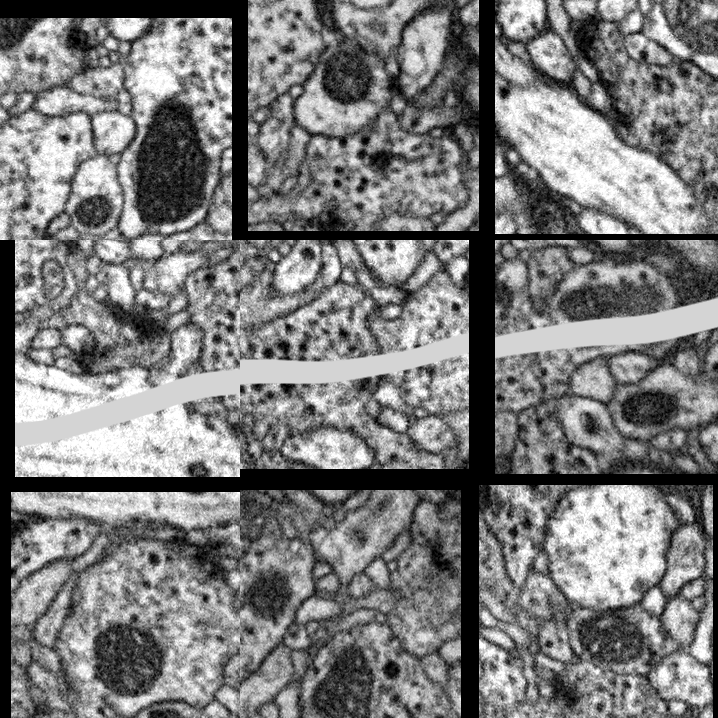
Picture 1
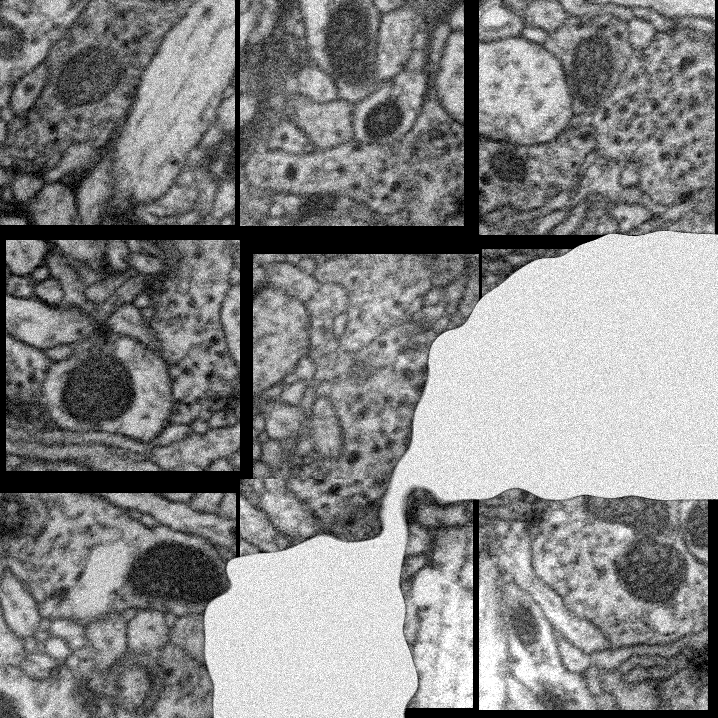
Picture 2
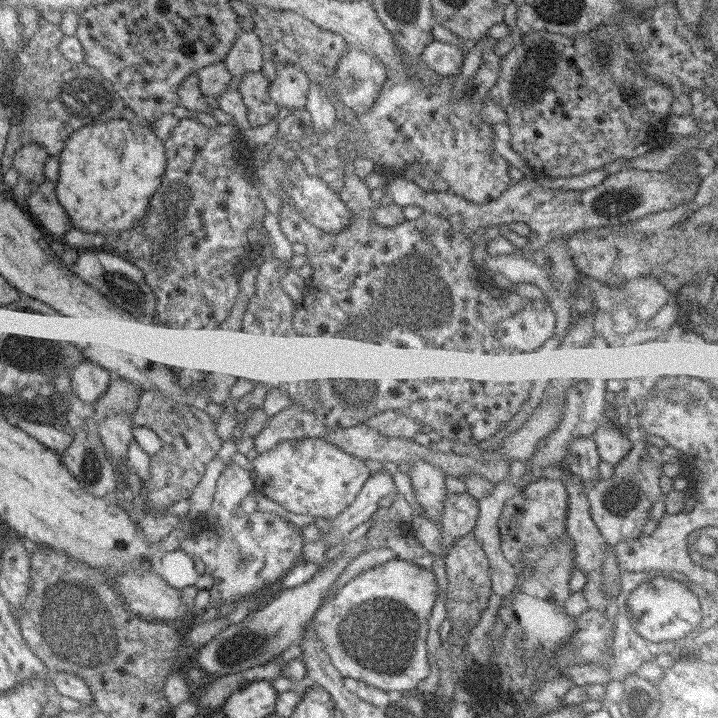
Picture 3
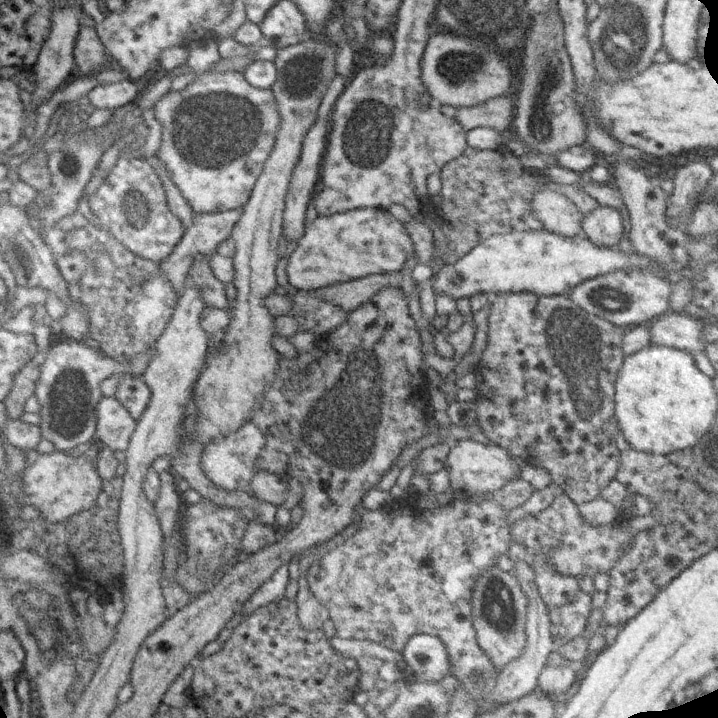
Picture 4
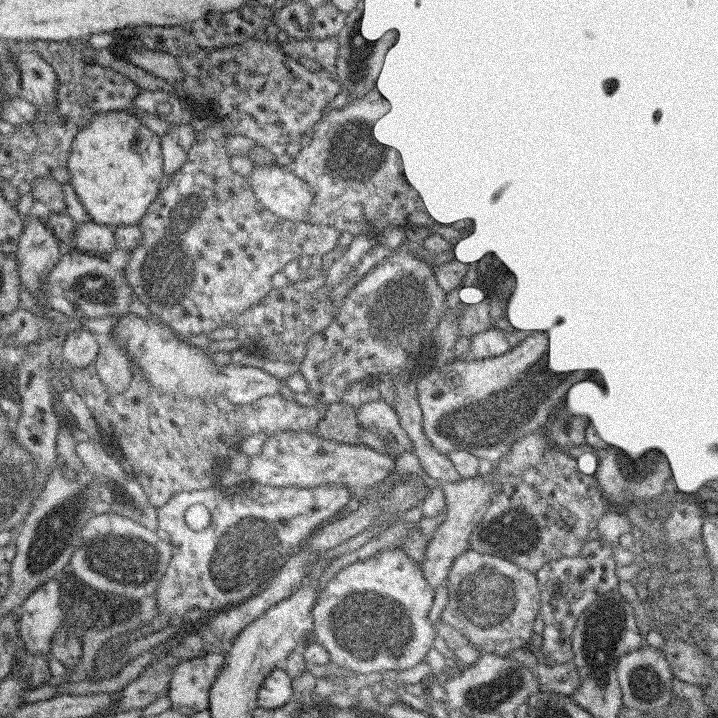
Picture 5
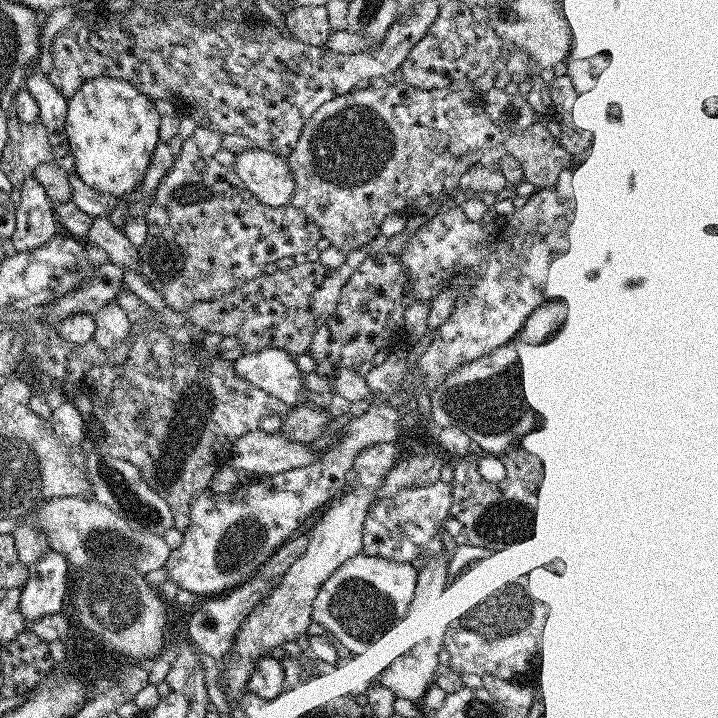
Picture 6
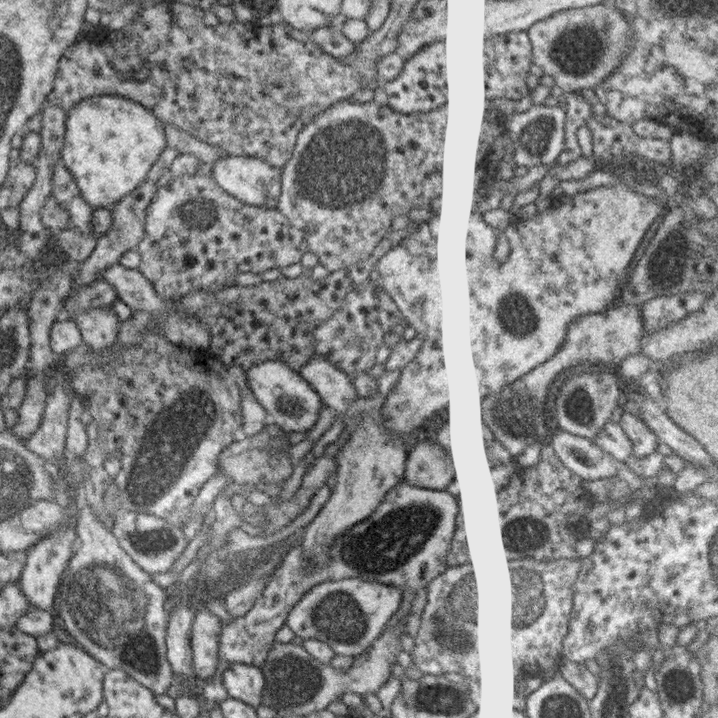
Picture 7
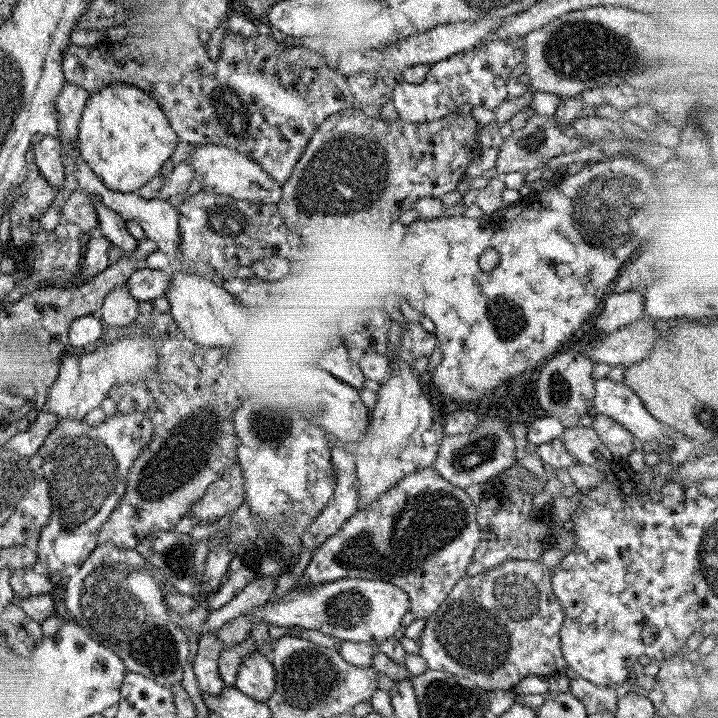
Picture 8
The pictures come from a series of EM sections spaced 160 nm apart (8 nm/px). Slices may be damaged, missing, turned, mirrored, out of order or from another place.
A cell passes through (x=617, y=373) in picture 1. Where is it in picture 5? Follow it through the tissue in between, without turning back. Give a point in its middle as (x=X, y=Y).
(x=79, y=350)

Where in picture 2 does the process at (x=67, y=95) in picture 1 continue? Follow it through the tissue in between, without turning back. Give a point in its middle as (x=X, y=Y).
(x=107, y=635)

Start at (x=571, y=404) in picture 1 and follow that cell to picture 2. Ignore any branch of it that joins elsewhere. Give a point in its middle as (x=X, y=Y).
(x=384, y=116)

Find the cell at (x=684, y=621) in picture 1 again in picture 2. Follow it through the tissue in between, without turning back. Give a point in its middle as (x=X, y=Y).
(x=545, y=12)

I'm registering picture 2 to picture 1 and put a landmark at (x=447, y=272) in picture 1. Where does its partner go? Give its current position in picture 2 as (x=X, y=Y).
(x=296, y=281)

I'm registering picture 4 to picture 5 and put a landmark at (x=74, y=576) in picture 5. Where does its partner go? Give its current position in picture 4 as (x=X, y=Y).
(x=504, y=31)

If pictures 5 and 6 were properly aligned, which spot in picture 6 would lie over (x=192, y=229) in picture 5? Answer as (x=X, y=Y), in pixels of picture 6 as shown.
(x=186, y=216)

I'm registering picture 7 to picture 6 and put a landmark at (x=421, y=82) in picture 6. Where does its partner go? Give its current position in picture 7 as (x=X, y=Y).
(x=413, y=94)

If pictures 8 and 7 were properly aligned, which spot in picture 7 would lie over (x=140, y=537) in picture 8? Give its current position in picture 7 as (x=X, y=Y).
(x=126, y=538)

